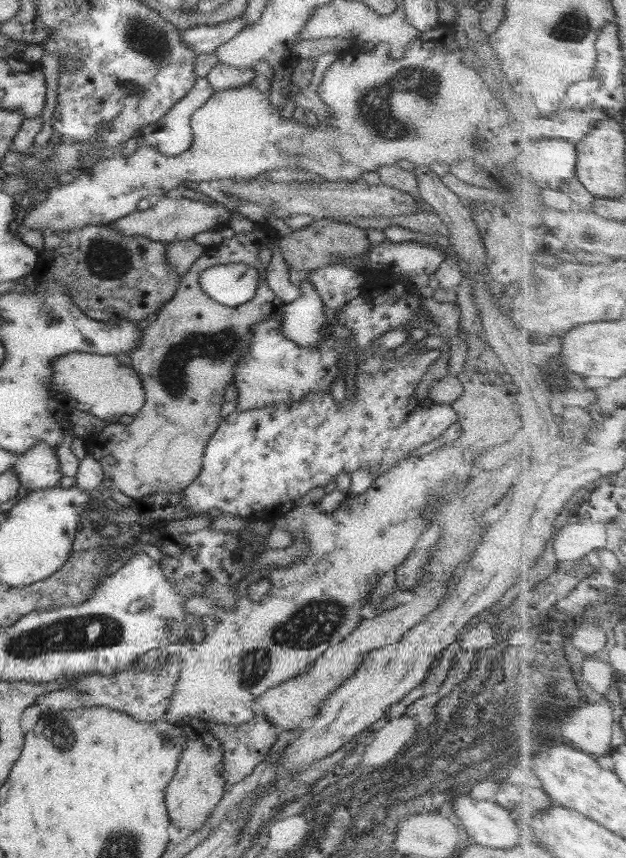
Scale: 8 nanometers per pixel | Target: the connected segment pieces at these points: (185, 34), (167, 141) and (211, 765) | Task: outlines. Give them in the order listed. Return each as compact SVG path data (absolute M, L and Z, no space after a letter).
M243 17L217 25L211 22L208 25L198 25L196 28L183 30L181 32L182 43L198 53L212 54L218 46L232 40L238 32L247 27L245 24L247 20Z
M197 77L192 88L188 91L186 96L178 100L166 115L152 123L142 127L134 137L137 140L138 147L152 147L154 150L165 154L166 156L178 156L182 154L187 148L190 148L193 139L193 130L191 129L192 114L201 108L209 98L214 94L213 88L210 86L206 77Z
M184 717L179 726L184 731L186 744L181 752L175 775L165 790L165 805L172 822L183 832L193 833L204 826L212 809L220 802L227 789L224 750L214 734L210 734L204 720L198 717Z

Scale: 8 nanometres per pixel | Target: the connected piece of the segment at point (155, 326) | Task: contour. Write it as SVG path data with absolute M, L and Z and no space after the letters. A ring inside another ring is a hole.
M259 224L256 225L254 230L250 233L236 233L230 239L223 239L223 241L214 246L209 246L206 249L206 252L197 258L194 261L194 264L190 267L190 270L180 278L179 286L175 295L171 298L170 301L166 305L163 305L163 308L158 310L158 312L149 319L145 325L142 327L142 340L139 346L135 348L135 350L131 350L130 357L132 359L132 366L134 370L138 373L140 380L142 382L142 386L145 392L145 403L144 406L140 409L138 415L135 415L132 422L130 424L119 424L119 423L109 423L106 425L100 432L95 432L92 436L88 436L84 438L84 446L86 446L87 454L90 456L94 456L94 459L100 464L103 472L105 473L105 480L102 481L102 485L98 488L98 492L102 496L108 497L110 495L110 488L112 490L116 490L116 492L121 492L124 500L136 500L140 497L145 497L146 495L150 495L154 491L158 492L172 492L172 493L182 493L185 489L198 478L198 474L200 474L200 470L202 470L203 464L203 456L206 452L207 443L209 438L214 434L214 431L219 427L219 424L222 421L220 416L220 409L222 408L222 404L224 404L224 388L228 386L233 380L233 370L235 364L238 361L241 361L241 358L246 354L246 350L249 347L250 337L251 337L251 326L256 324L258 321L268 320L270 317L282 317L283 316L283 306L284 302L279 297L276 297L272 292L272 289L268 287L268 283L265 277L265 270L268 268L268 264L270 264L270 260L272 256L274 256L275 252L279 252L279 245L272 245L269 243L272 238L281 237L281 234L276 231L272 226L268 224ZM231 262L232 264L238 264L239 262L242 264L249 264L252 268L255 268L260 274L259 285L257 288L257 293L254 295L254 298L251 298L249 301L246 301L244 304L239 304L238 306L229 307L215 300L212 300L210 296L208 296L200 286L199 278L200 273L211 266L216 266L217 264L228 264Z

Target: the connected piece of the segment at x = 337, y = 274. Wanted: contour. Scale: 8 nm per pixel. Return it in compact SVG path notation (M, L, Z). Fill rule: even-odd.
M342 264L316 269L309 279L313 282L315 297L336 313L346 301L358 296L363 284L359 270Z

